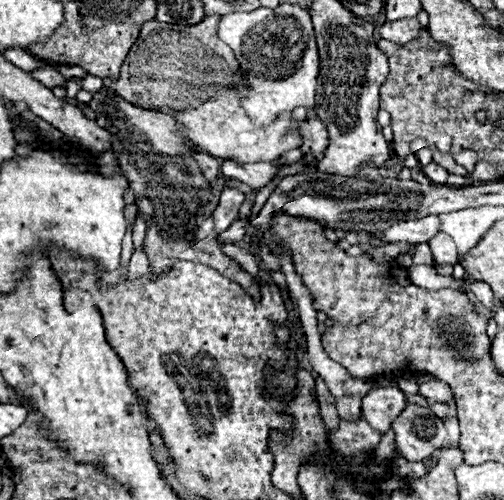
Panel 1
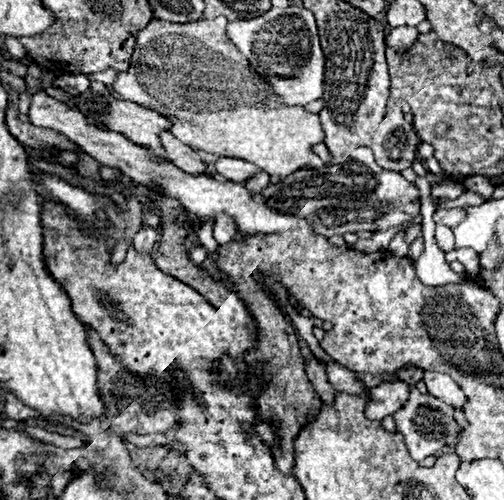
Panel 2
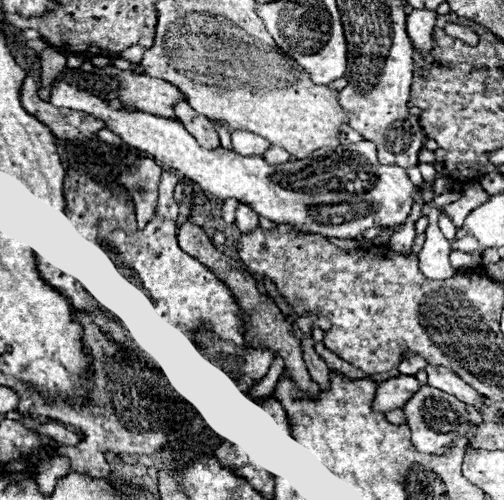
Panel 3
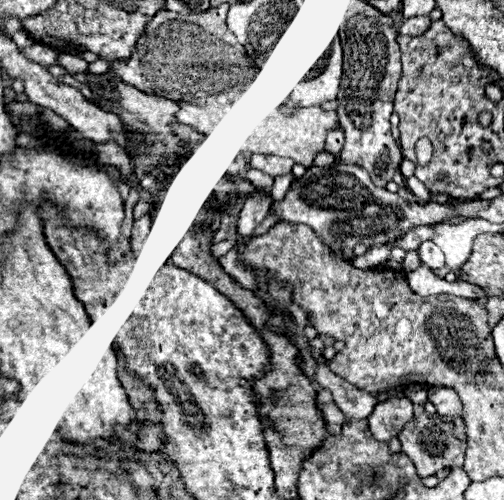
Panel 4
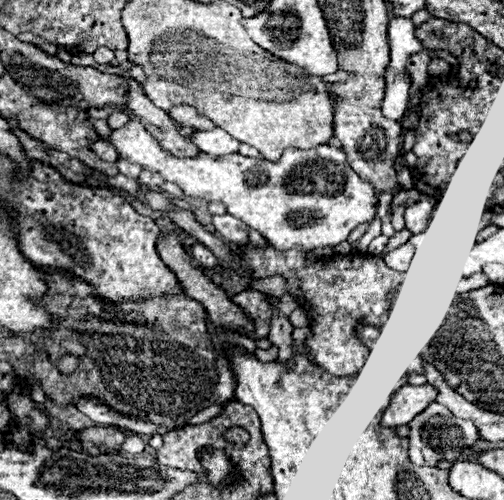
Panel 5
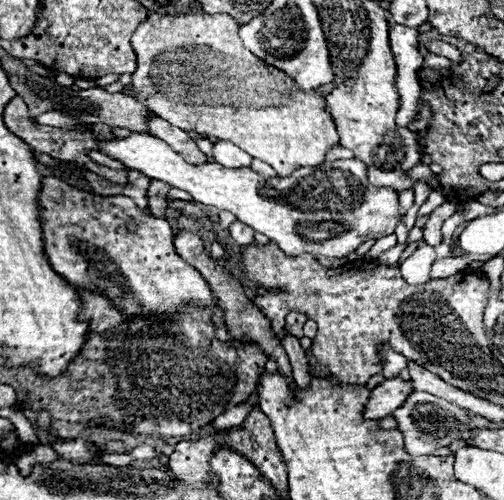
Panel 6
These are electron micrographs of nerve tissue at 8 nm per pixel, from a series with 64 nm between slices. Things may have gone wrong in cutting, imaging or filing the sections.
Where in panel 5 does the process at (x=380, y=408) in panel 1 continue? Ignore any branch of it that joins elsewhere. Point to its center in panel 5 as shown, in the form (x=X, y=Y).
(x=408, y=403)

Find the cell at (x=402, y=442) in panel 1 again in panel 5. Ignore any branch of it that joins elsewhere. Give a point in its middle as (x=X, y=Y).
(x=434, y=437)

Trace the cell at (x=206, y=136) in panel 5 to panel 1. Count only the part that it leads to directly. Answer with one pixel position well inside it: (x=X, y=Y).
(x=257, y=175)

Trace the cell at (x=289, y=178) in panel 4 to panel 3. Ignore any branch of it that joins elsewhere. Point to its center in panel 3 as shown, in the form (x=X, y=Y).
(x=275, y=156)

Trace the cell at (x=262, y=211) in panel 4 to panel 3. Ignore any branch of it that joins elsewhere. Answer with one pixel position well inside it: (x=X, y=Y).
(x=248, y=220)

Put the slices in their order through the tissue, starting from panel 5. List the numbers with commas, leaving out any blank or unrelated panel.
5, 6, 3, 2, 4, 1

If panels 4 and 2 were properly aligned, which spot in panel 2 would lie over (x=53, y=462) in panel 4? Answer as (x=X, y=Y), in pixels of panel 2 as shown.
(x=33, y=466)

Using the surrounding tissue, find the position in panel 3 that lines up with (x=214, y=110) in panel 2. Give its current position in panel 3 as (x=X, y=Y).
(x=236, y=87)

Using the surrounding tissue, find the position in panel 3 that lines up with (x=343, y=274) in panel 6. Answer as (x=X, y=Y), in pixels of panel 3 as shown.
(x=360, y=260)

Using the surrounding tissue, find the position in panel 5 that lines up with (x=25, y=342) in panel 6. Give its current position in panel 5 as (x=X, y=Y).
(x=4, y=326)

